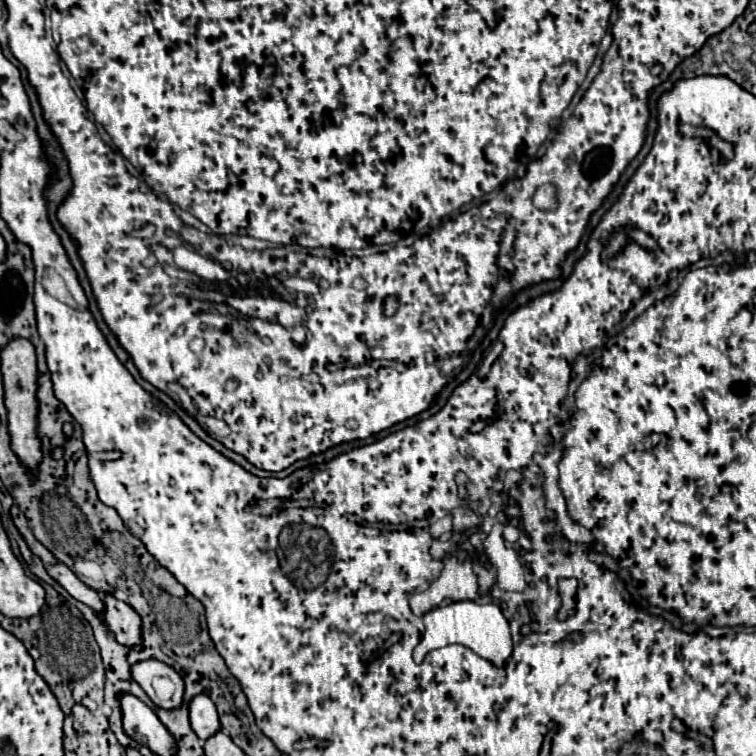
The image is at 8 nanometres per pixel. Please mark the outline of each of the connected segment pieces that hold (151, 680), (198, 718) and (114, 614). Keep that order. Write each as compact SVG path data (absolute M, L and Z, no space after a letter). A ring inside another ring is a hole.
M146 659L146 661L134 663L134 667L130 671L132 671L132 679L146 691L146 695L152 699L152 703L156 707L162 707L162 709L180 707L182 695L184 695L184 681L172 667L168 667L162 661L156 661L156 659ZM160 679L172 681L172 685L174 685L172 697L164 699L164 697L158 695L156 681L160 681Z
M196 695L188 703L188 711L190 711L190 725L202 741L220 729L216 705L206 695Z
M112 593L102 595L102 603L106 603L106 611L98 615L108 631L122 645L138 645L140 639L140 617L134 613L130 605L116 599Z

